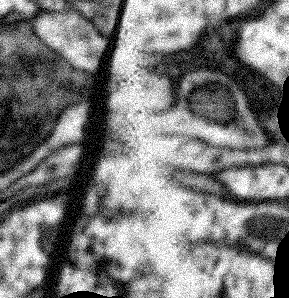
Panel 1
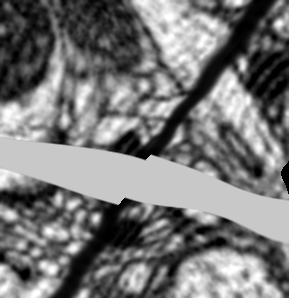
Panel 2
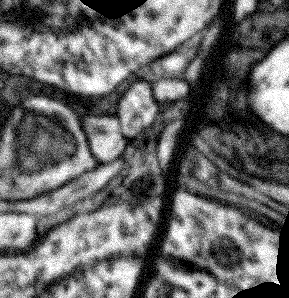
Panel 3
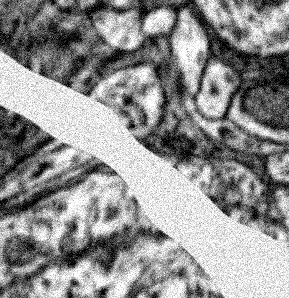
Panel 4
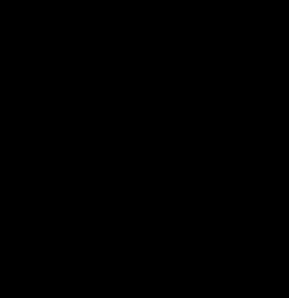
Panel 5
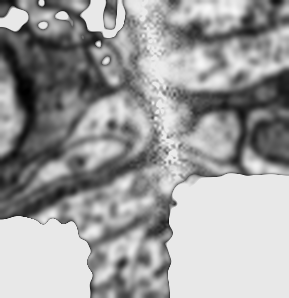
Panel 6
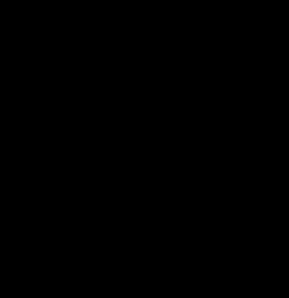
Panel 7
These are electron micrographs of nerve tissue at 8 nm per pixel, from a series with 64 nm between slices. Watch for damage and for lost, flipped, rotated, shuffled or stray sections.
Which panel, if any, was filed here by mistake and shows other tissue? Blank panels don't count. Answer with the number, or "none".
2

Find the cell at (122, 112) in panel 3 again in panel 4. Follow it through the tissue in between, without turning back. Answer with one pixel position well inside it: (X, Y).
(189, 42)

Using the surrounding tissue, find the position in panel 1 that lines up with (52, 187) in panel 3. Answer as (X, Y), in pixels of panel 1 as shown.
(214, 146)

